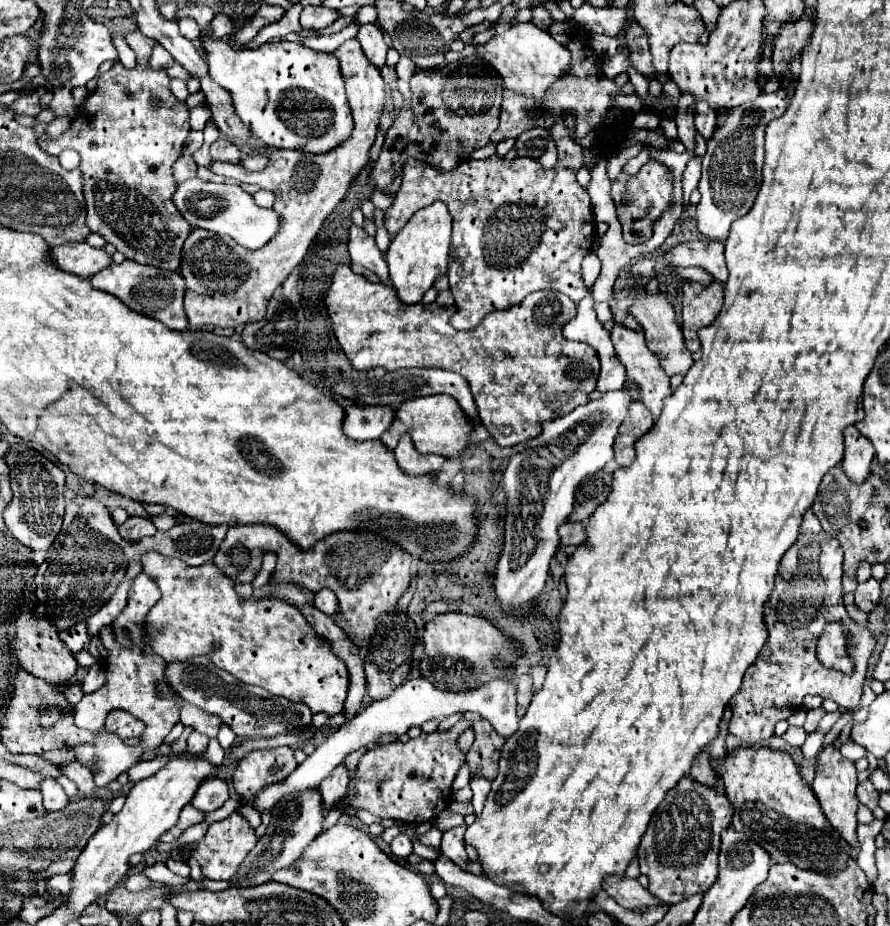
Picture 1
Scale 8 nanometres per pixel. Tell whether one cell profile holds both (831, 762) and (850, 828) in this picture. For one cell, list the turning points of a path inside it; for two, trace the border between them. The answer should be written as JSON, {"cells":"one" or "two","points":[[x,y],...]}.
{"cells":"one","points":[[843,776],[845,795],[841,811]]}

